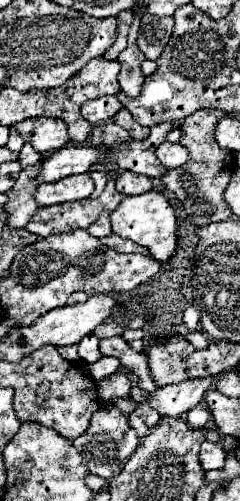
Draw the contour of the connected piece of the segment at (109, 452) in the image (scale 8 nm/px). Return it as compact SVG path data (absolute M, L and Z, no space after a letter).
M104 406L104 410L96 412L96 416L92 416L92 426L80 438L76 438L72 444L82 454L90 474L100 476L104 480L110 480L124 468L124 464L134 454L134 450L138 446L138 436L128 426L128 416L126 414L122 414L114 406Z

